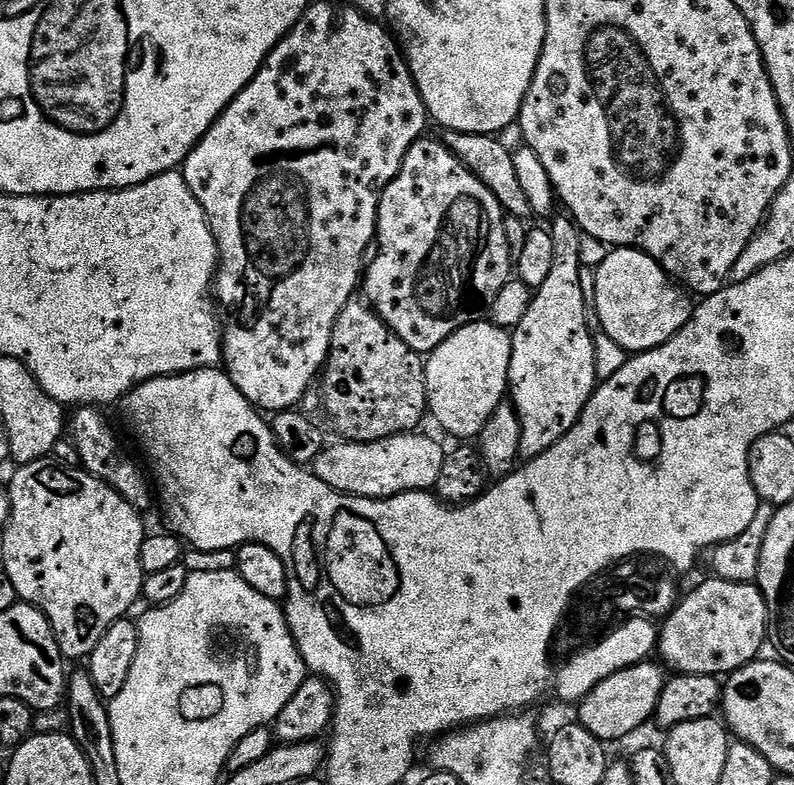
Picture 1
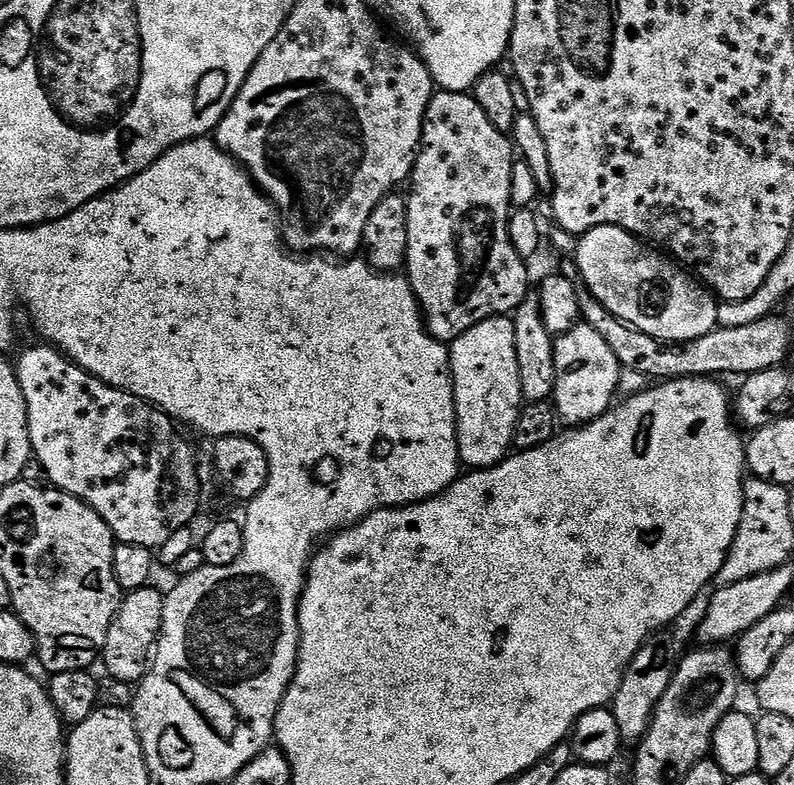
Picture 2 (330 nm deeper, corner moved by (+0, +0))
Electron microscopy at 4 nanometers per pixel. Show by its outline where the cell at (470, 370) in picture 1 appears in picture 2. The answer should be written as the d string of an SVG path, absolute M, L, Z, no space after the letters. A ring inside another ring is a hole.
M511 315L491 316L470 326L470 330L451 341L448 357L461 461L472 470L492 468L505 459L513 447L514 426L524 400L522 386L518 382L518 354L514 351Z

